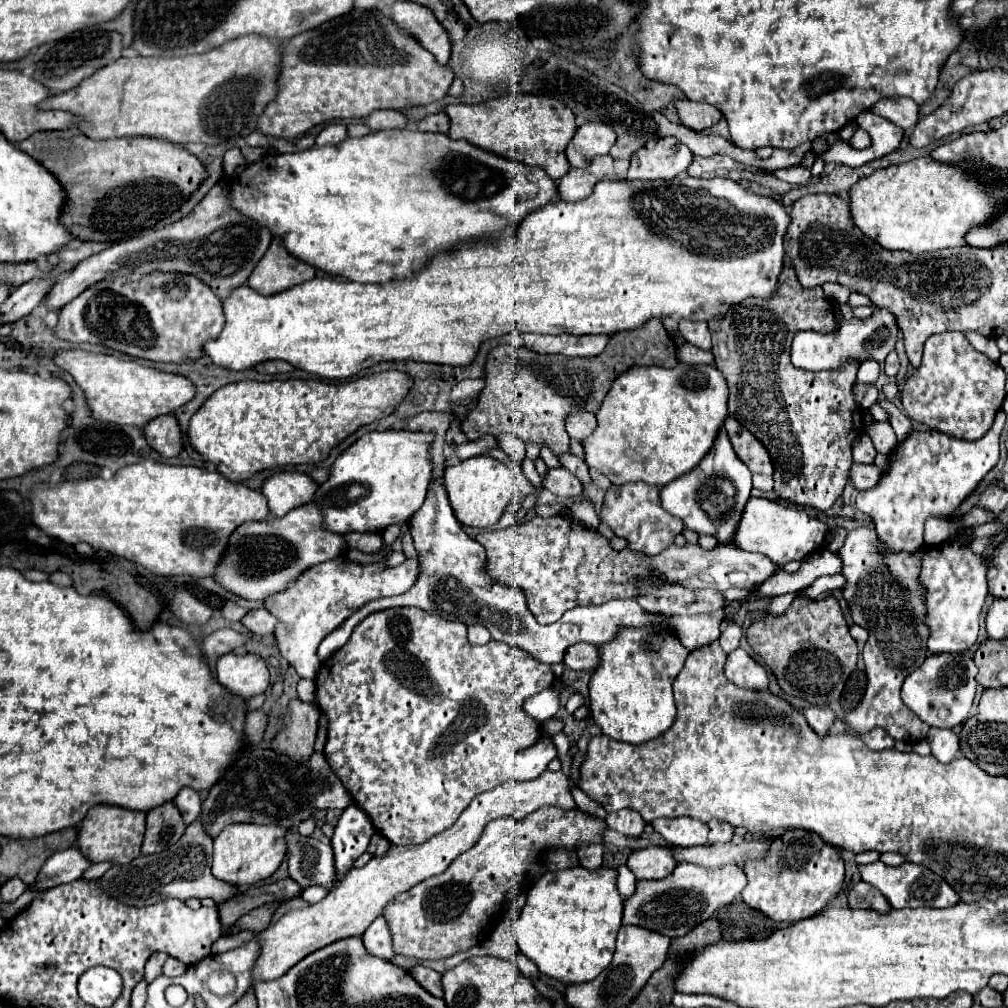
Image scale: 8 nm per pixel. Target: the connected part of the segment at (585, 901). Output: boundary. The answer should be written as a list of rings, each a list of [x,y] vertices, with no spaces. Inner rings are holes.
[[[583,866],[545,872],[529,890],[527,902],[515,920],[515,938],[519,950],[537,964],[541,974],[561,980],[563,984],[589,982],[599,976],[613,958],[615,936],[621,926],[623,916],[623,896],[617,890],[617,868],[601,866],[597,870],[587,870]]]

